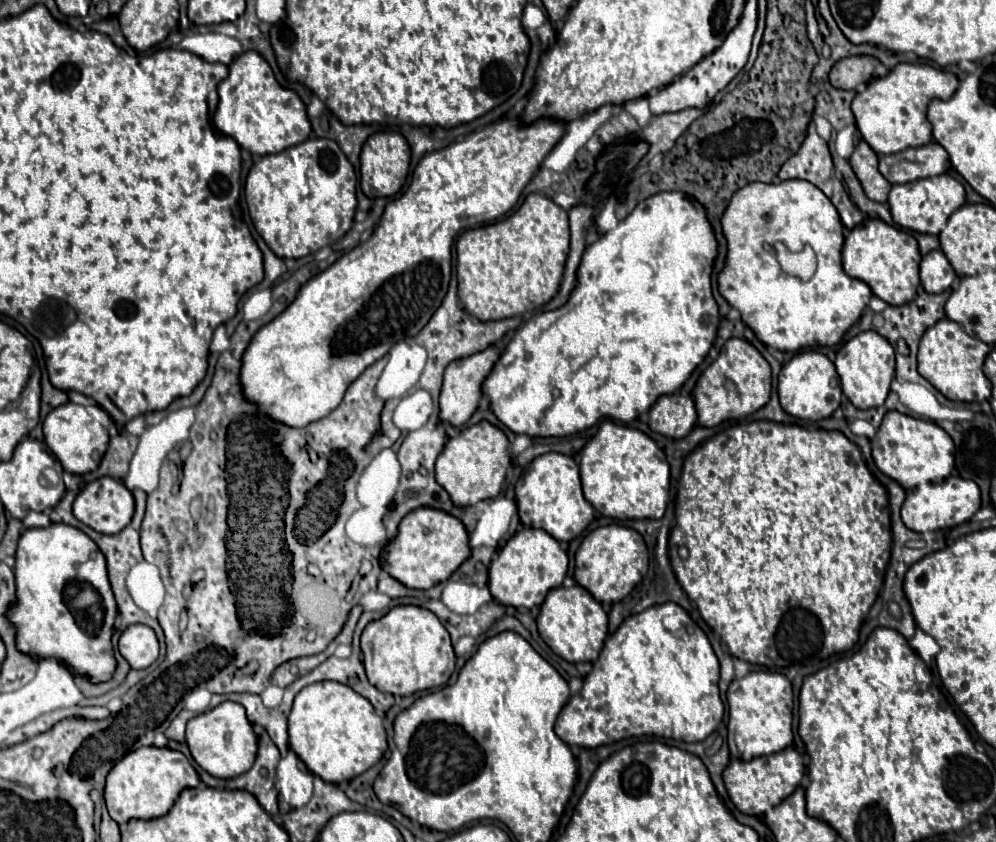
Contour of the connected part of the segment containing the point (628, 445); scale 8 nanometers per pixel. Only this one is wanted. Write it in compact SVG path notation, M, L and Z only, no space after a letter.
M606 420L598 434L584 446L580 456L580 478L584 498L604 516L630 518L662 518L668 504L670 466L664 452L640 430Z

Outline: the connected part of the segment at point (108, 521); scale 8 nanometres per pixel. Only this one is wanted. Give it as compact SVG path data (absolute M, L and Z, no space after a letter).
M110 476L86 484L74 500L74 516L102 534L118 534L130 524L132 514L132 492Z

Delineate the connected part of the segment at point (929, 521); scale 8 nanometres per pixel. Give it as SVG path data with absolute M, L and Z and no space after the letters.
M950 476L940 484L928 484L910 490L901 509L901 518L902 522L914 532L946 530L970 520L978 508L980 508L980 488L972 480Z

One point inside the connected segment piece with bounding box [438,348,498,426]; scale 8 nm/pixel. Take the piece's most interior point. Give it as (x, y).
(461, 391)

